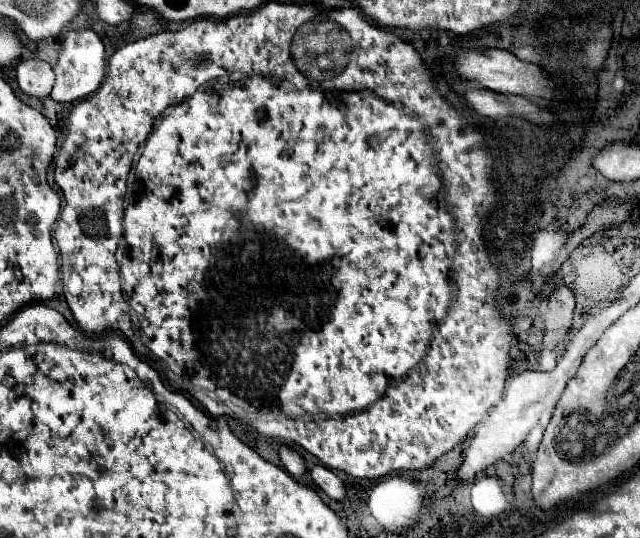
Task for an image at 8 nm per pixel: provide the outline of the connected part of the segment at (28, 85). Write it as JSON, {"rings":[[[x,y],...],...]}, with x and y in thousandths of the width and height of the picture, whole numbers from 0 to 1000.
{"rings":[[[44,110],[25,125],[25,147],[41,177],[75,180],[84,162],[84,132],[66,110]]]}

